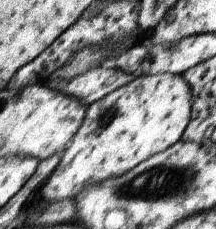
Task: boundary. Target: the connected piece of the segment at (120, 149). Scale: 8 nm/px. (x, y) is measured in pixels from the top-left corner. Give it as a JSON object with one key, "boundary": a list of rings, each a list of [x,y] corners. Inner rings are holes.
{"boundary":[[[163,72],[160,74],[137,74],[128,84],[118,87],[99,101],[86,107],[83,121],[61,155],[59,165],[52,171],[41,187],[39,194],[51,203],[75,199],[89,184],[96,184],[108,177],[119,177],[156,153],[165,151],[182,139],[189,125],[192,112],[192,89],[182,74]]]}

